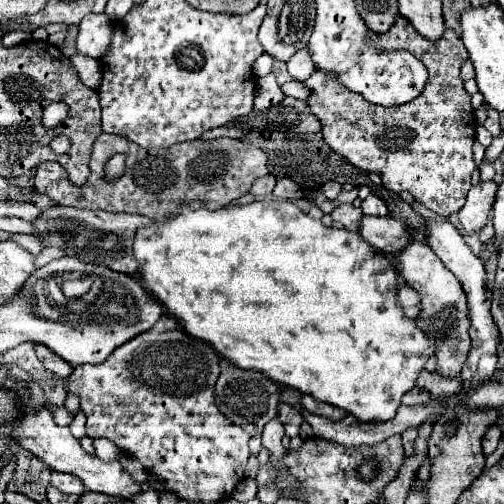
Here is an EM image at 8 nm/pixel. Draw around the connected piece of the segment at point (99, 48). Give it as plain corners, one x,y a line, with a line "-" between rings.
89,13
81,25
77,35
77,51
91,59
101,59
107,53
107,45
111,41
113,21
107,15

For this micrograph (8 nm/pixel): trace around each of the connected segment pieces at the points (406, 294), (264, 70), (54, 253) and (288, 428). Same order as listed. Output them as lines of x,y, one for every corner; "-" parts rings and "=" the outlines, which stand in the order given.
403,285
403,287
399,289
399,305
405,309
405,315
407,315
407,317
415,319
415,317
421,313
419,303
421,303
421,297
419,297
419,293
417,293
415,289
411,289
411,287
407,287
407,285
=
263,53
263,55
253,63
253,73
255,73
257,77
267,75
267,73
271,71
271,63
273,63
273,57
267,55
267,53
=
45,247
45,249
35,257
35,265
37,265
37,267
43,267
43,265
51,263
53,259
63,257
63,255
65,255
65,251
59,249
59,247
=
279,403
279,413
277,417
281,419
281,423
285,425
285,433
289,437
295,437
299,435
299,427
303,423
303,417
301,417
301,411
293,405
287,405
287,403

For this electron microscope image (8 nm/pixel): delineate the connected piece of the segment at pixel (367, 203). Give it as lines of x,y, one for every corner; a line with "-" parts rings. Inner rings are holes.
371,193
367,199
363,199
361,209
363,209
363,213
365,213
365,215
379,215
379,217
389,215
387,205
385,205
377,195
373,195
373,193

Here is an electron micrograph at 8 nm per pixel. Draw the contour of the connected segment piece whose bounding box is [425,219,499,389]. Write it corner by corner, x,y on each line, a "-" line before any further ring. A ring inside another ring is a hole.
425,219
425,227
427,227
427,237
429,237
429,247
445,263
445,267
461,281
461,287
467,295
467,309
469,309
469,321
471,321
471,327
469,327
471,349
461,369
461,383
465,385
465,389
479,387
485,381
489,381
497,369
497,345
499,345
499,333
497,333
497,327
493,323
493,317
489,313
489,303
487,303
487,287
485,287
487,275
485,275
483,261
473,255
463,235
449,221

